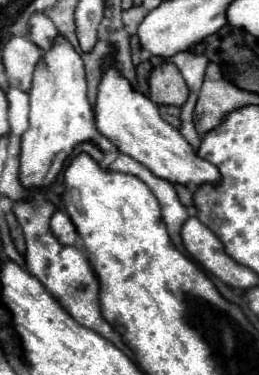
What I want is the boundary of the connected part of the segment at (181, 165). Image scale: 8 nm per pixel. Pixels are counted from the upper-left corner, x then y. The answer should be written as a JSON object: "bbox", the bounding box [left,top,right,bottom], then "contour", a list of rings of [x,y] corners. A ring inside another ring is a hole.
{"bbox":[94,67,222,187],"contour":[[[108,67],[104,71],[104,77],[98,87],[98,101],[94,111],[96,111],[96,129],[102,135],[106,135],[120,149],[120,153],[130,155],[132,159],[148,167],[152,175],[166,179],[174,185],[178,183],[186,187],[188,185],[200,187],[204,183],[218,185],[222,181],[218,167],[198,157],[198,153],[184,139],[184,135],[160,117],[158,105],[154,105],[142,93],[130,89],[128,79],[124,79],[114,67]]]}

